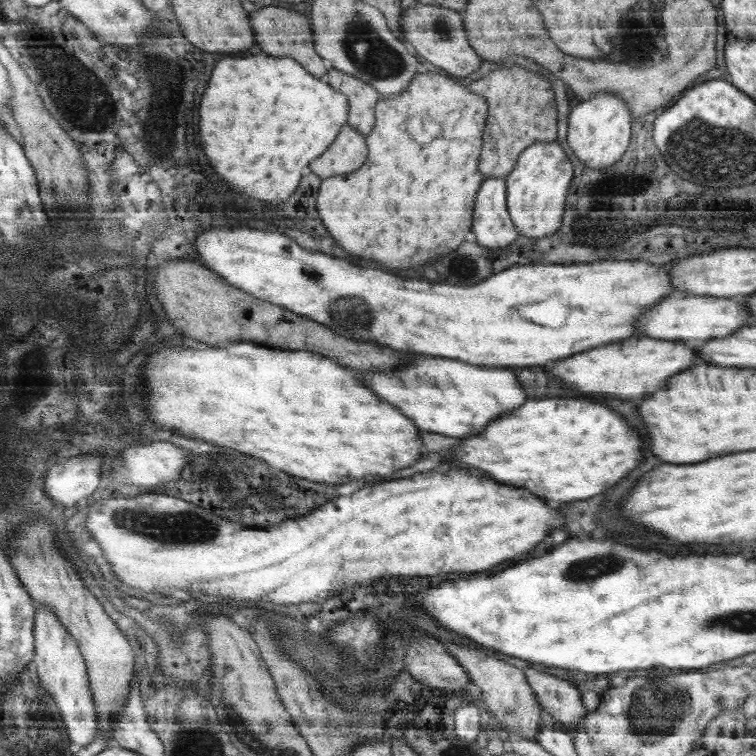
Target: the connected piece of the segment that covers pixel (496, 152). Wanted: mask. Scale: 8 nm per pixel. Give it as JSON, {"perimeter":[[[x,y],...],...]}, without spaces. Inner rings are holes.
{"perimeter":[[[511,62],[482,80],[476,79],[468,88],[474,88],[474,92],[480,90],[482,96],[490,96],[490,128],[486,128],[486,152],[482,152],[482,172],[486,172],[486,177],[507,177],[525,148],[556,140],[558,118],[554,92],[546,78],[534,76],[532,71]]]}

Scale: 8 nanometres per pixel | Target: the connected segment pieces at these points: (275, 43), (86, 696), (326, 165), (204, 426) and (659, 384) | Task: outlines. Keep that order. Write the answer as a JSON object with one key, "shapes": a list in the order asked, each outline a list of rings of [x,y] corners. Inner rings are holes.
{"shapes":[[[[266,6],[254,12],[254,32],[258,32],[258,46],[262,48],[262,52],[270,56],[294,56],[294,60],[300,60],[300,64],[310,70],[310,73],[323,78],[331,69],[331,62],[314,52],[316,42],[312,42],[312,30],[306,15],[298,14],[297,11],[292,12],[292,10]]],[[[39,604],[36,620],[37,656],[32,672],[42,679],[46,690],[56,698],[58,706],[65,716],[64,722],[69,728],[72,742],[82,747],[92,744],[101,730],[98,703],[93,691],[89,665],[80,649],[76,637],[66,628],[55,612],[44,604]]],[[[348,123],[341,128],[335,142],[310,164],[310,172],[322,180],[357,171],[368,156],[366,136]]],[[[240,342],[230,345],[230,348],[208,348],[208,350],[190,350],[190,348],[166,348],[160,350],[158,354],[146,354],[152,356],[148,366],[146,366],[146,382],[148,382],[148,400],[146,400],[146,412],[150,414],[155,424],[160,428],[171,428],[178,431],[178,436],[189,436],[202,439],[206,442],[214,442],[226,449],[238,450],[242,454],[250,454],[256,458],[262,458],[277,469],[284,470],[288,474],[314,480],[314,482],[324,482],[332,486],[344,484],[344,474],[348,482],[384,482],[390,480],[392,474],[410,468],[412,464],[418,462],[422,456],[422,440],[418,436],[416,426],[412,424],[410,418],[406,418],[396,406],[390,406],[388,402],[380,400],[376,392],[372,392],[362,380],[356,378],[356,372],[340,366],[330,357],[319,355],[318,353],[299,351],[298,349],[272,349],[265,346],[256,346],[248,342]]],[[[630,338],[618,344],[594,348],[590,352],[570,356],[552,366],[552,374],[560,378],[566,386],[578,388],[582,392],[604,392],[620,398],[634,398],[638,394],[652,394],[666,388],[666,378],[690,368],[694,364],[694,350],[685,341],[654,340],[654,338]]]]}

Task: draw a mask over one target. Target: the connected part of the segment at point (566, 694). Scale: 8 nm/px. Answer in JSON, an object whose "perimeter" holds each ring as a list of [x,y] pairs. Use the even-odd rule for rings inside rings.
{"perimeter":[[[528,667],[523,671],[543,711],[571,734],[577,731],[579,720],[587,713],[582,703],[582,692],[574,684],[544,671]]]}

